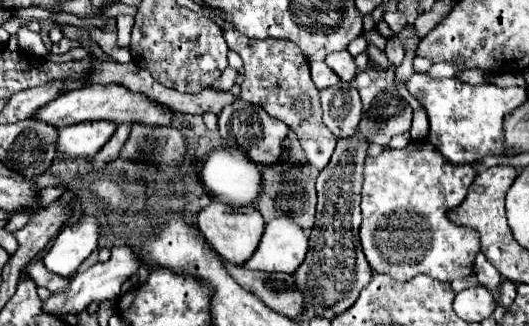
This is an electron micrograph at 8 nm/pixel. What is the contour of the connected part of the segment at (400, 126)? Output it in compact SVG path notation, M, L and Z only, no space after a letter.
M366 69L356 75L352 85L358 89L364 105L364 115L358 125L358 135L364 137L368 143L380 143L388 145L394 135L406 133L412 125L412 107L398 95L394 87L394 71L378 71L378 69Z

